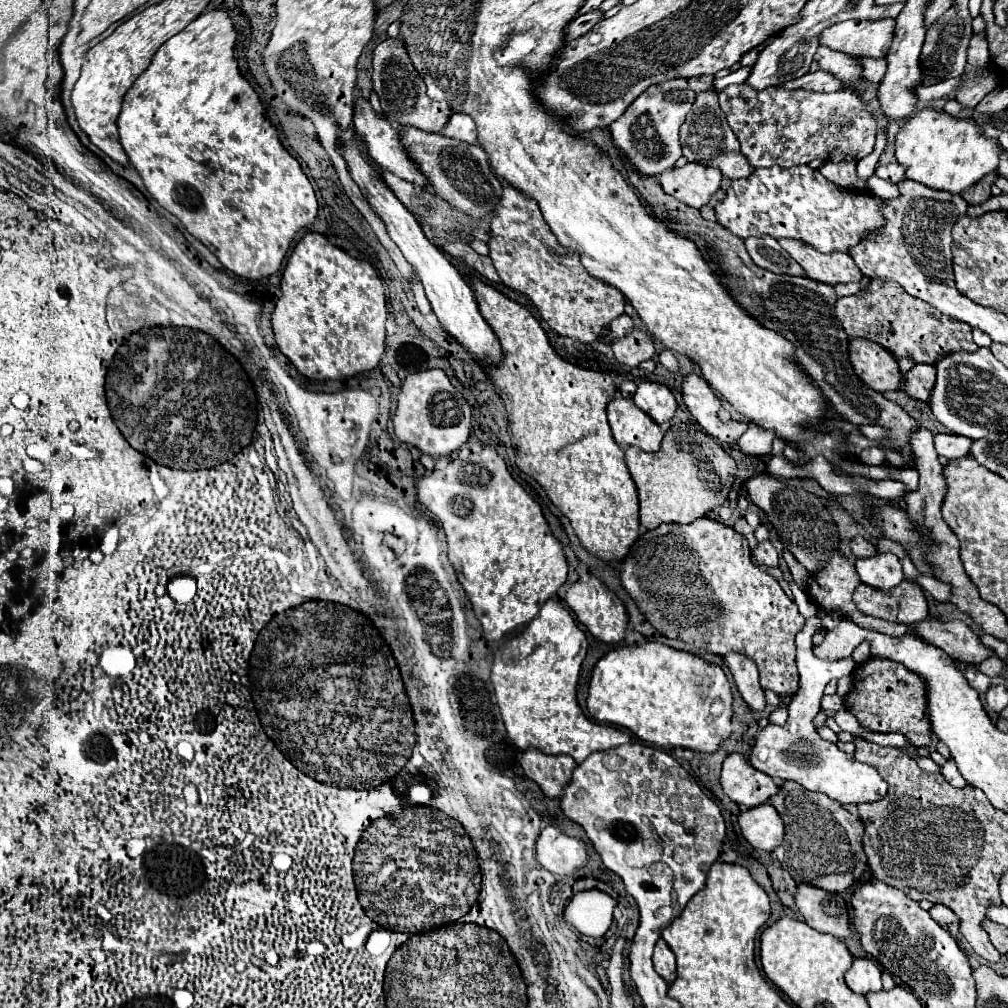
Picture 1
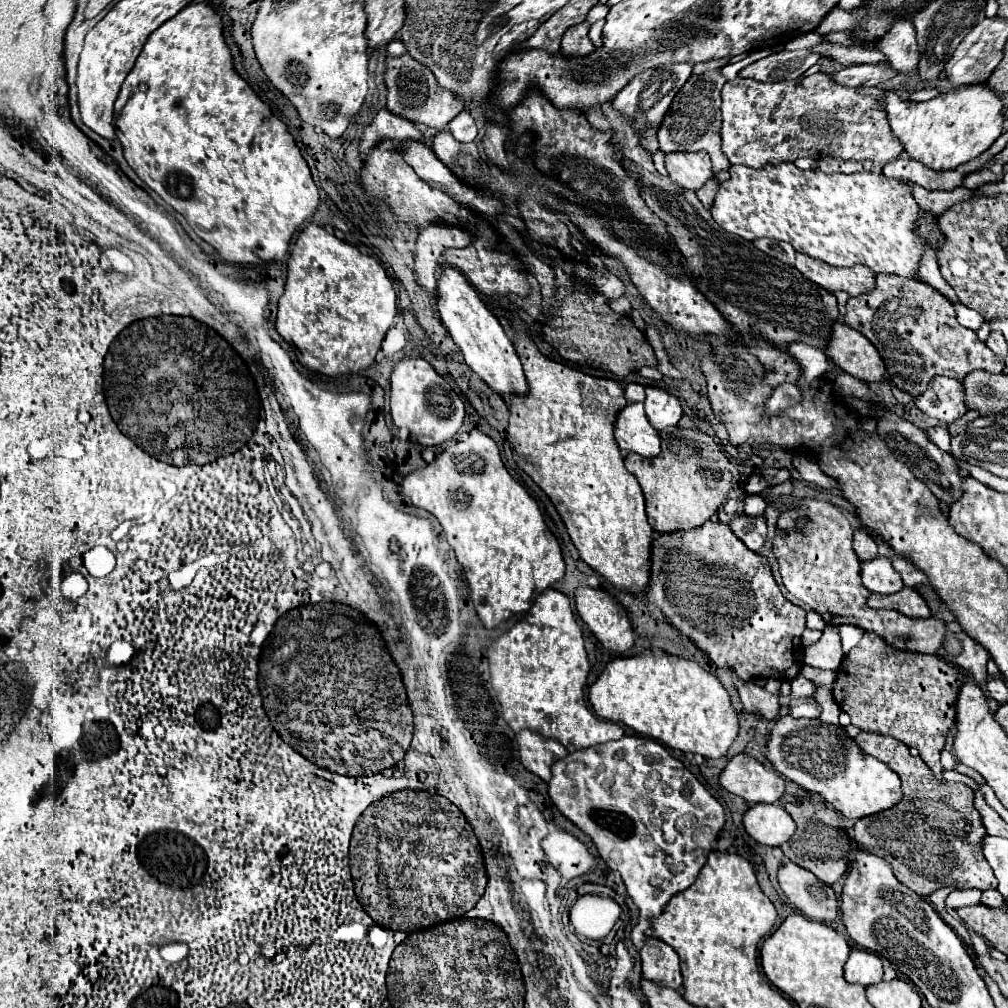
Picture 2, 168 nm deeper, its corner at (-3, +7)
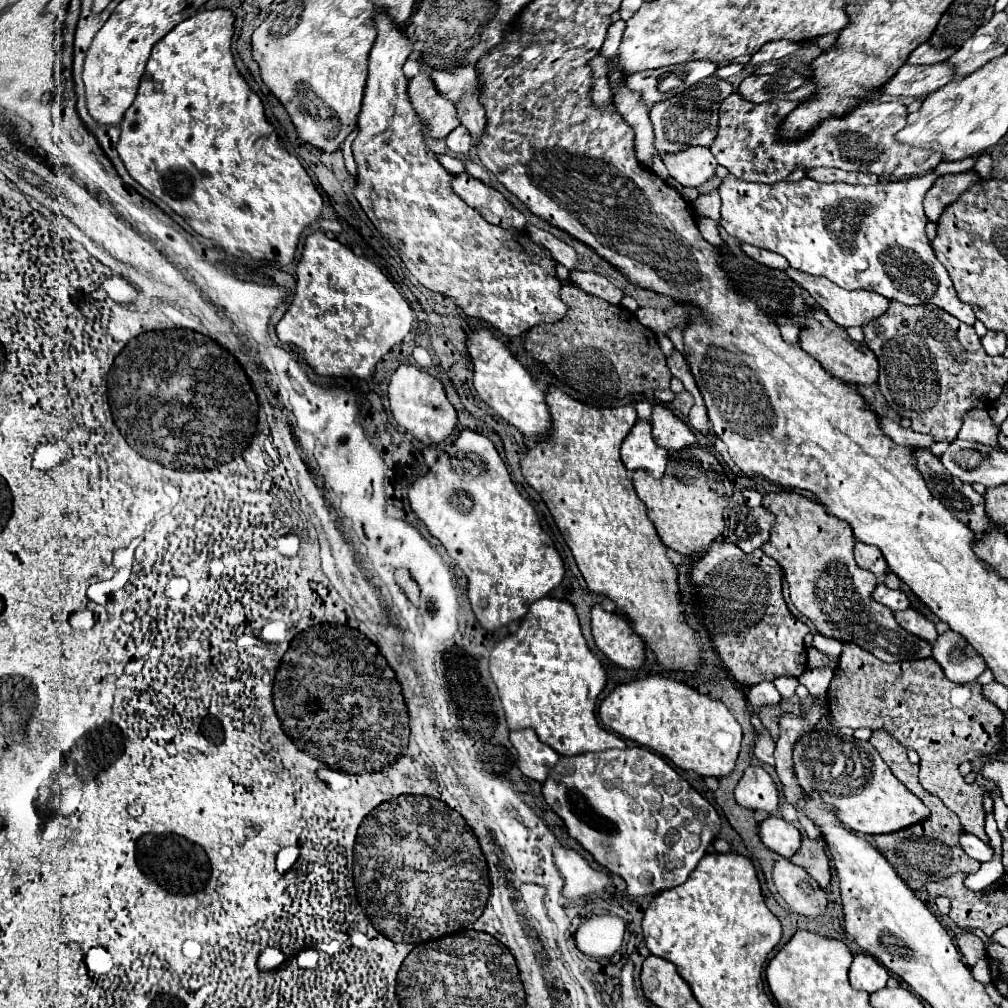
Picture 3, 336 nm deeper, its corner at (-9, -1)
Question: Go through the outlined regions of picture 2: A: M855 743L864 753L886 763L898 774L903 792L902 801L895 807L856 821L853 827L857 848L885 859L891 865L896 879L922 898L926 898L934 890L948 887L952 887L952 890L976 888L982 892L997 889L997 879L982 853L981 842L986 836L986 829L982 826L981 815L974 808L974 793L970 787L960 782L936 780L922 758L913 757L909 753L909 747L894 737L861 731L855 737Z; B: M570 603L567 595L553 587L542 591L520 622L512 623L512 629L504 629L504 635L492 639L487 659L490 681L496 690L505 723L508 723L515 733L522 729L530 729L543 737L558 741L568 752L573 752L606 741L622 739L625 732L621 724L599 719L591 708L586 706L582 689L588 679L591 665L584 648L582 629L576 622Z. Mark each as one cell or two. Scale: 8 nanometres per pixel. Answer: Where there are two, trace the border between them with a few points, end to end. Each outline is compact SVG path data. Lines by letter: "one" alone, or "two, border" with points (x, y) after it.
A: one
B: one

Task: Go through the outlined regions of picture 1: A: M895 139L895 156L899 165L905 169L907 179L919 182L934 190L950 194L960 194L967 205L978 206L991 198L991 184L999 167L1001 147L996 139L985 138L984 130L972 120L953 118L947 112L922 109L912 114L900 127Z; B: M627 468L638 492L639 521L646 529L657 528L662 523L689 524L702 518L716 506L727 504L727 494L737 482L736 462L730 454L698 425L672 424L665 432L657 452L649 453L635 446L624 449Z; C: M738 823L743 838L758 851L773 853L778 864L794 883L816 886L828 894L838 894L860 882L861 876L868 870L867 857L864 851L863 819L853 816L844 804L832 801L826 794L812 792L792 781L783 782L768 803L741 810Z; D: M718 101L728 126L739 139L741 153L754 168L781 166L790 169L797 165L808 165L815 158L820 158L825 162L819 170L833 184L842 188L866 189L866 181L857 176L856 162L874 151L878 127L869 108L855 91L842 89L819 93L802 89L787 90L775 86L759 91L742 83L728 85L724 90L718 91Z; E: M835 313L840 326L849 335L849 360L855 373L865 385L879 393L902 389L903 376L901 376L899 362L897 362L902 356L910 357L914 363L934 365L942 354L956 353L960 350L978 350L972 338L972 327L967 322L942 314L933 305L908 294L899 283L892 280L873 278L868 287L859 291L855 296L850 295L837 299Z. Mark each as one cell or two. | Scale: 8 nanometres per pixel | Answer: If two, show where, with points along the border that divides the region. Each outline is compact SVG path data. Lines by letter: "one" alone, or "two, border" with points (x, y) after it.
A: two, border (996, 171), (988, 173), (960, 194)
B: one
C: two, border (768, 803), (780, 815), (783, 825), (783, 837), (772, 852)
D: two, border (825, 161), (837, 162), (845, 160), (855, 162)
E: two, border (850, 338), (862, 337), (879, 343), (897, 359)

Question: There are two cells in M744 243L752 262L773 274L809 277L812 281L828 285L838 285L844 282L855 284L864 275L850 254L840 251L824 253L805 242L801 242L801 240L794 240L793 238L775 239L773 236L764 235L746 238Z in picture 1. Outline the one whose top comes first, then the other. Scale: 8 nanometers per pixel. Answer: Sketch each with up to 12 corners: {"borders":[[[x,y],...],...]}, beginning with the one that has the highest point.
{"borders":[[[773,236],[744,243],[752,262],[777,275],[808,278]],[[793,238],[777,242],[812,281],[855,284],[848,253],[824,253]]]}

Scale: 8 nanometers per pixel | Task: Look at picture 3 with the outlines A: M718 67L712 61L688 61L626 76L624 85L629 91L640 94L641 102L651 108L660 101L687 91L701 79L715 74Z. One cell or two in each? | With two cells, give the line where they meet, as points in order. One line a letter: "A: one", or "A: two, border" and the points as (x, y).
A: one

